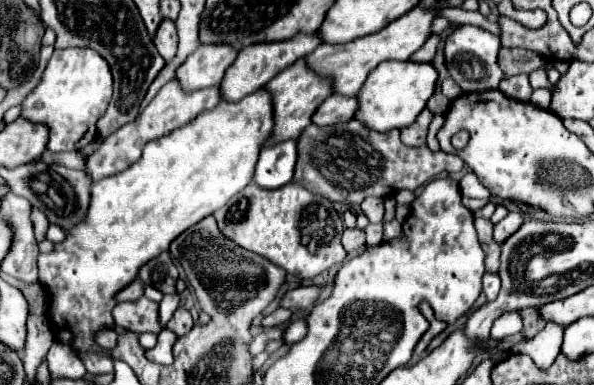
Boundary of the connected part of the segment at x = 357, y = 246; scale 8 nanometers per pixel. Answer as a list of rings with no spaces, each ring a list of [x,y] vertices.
[[[344,229],[342,245],[346,251],[362,251],[366,247],[366,235],[362,229]]]

